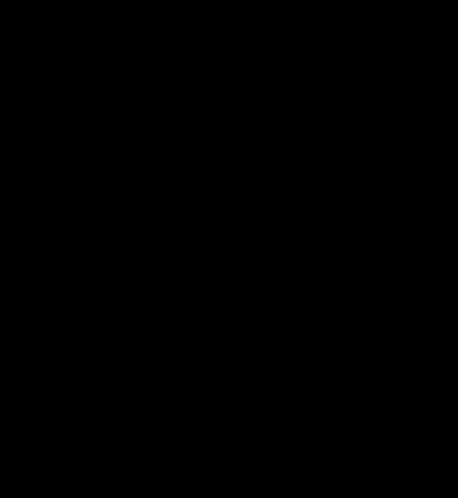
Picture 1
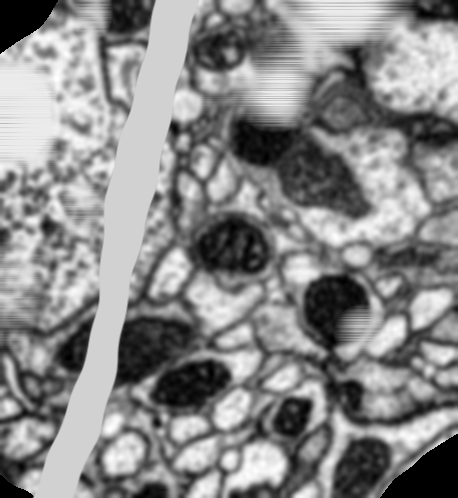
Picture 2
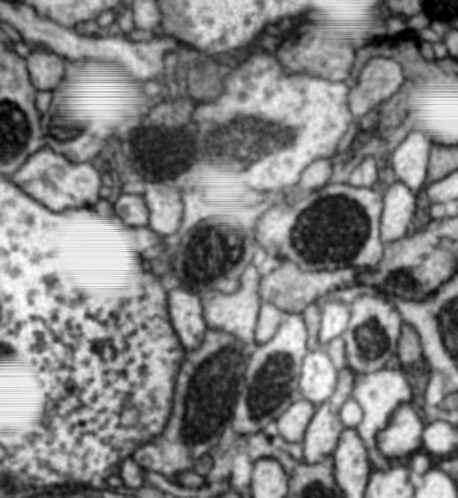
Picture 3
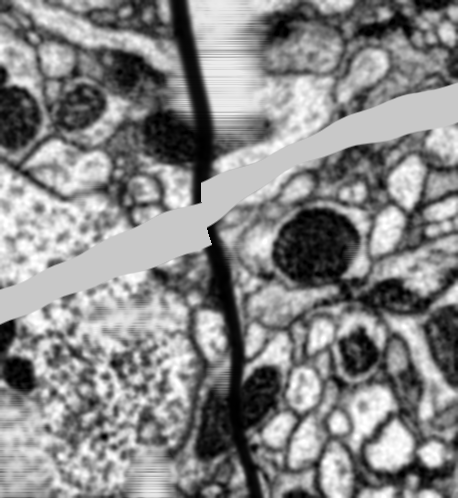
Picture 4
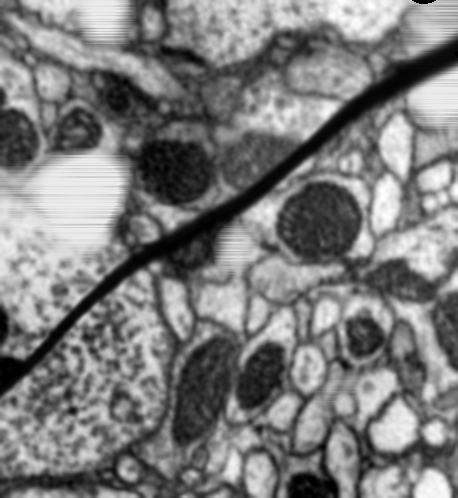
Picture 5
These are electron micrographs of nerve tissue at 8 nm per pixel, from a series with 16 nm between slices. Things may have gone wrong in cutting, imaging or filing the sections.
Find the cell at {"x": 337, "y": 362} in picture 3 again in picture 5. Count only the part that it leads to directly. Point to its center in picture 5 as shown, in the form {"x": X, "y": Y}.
{"x": 327, "y": 343}

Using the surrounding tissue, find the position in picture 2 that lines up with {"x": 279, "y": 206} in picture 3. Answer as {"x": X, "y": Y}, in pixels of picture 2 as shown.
{"x": 313, "y": 257}

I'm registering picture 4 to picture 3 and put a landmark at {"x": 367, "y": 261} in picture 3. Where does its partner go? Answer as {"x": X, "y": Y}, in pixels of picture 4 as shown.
{"x": 355, "y": 274}

